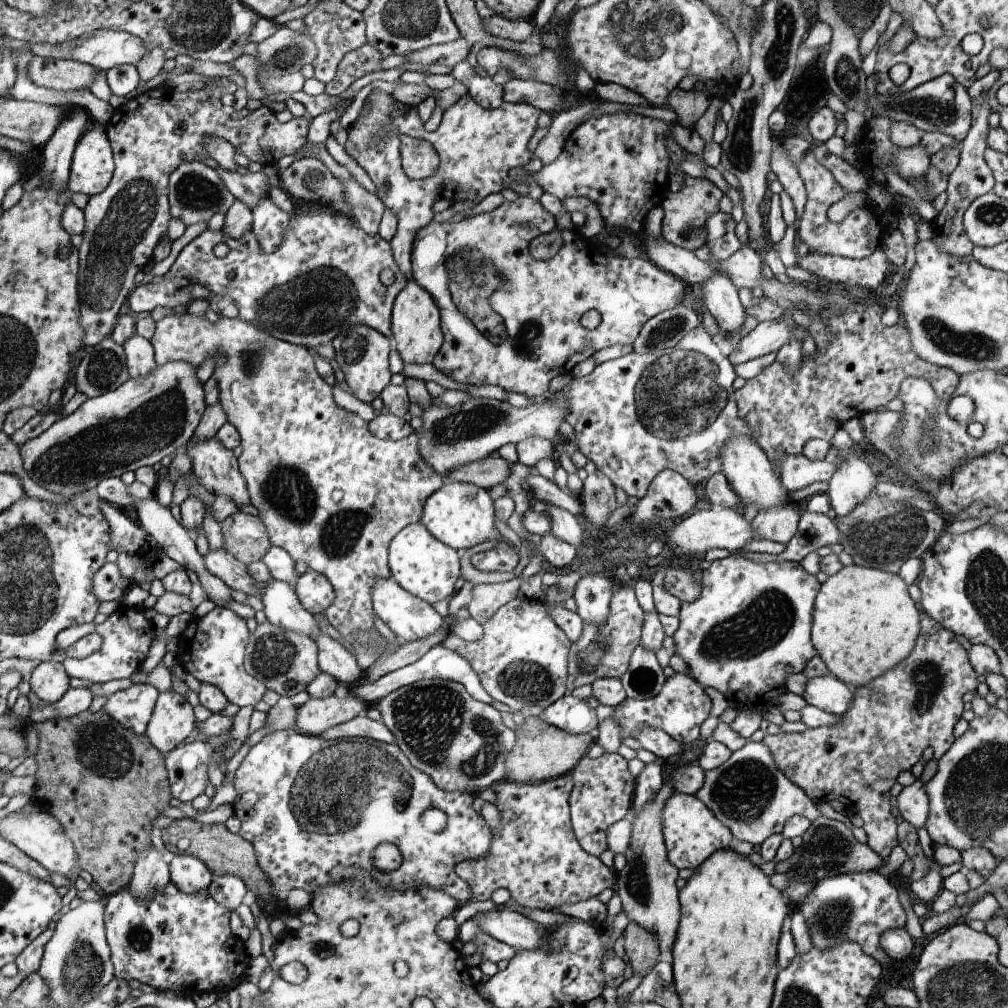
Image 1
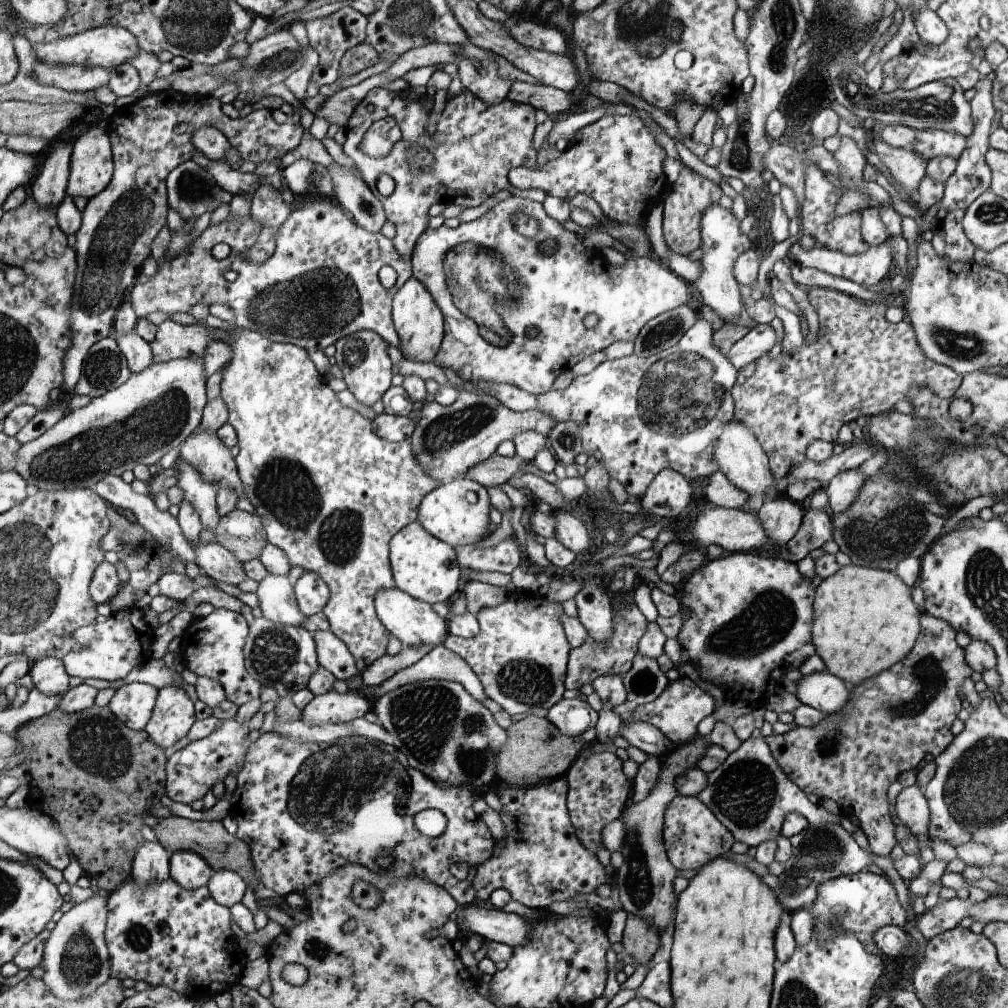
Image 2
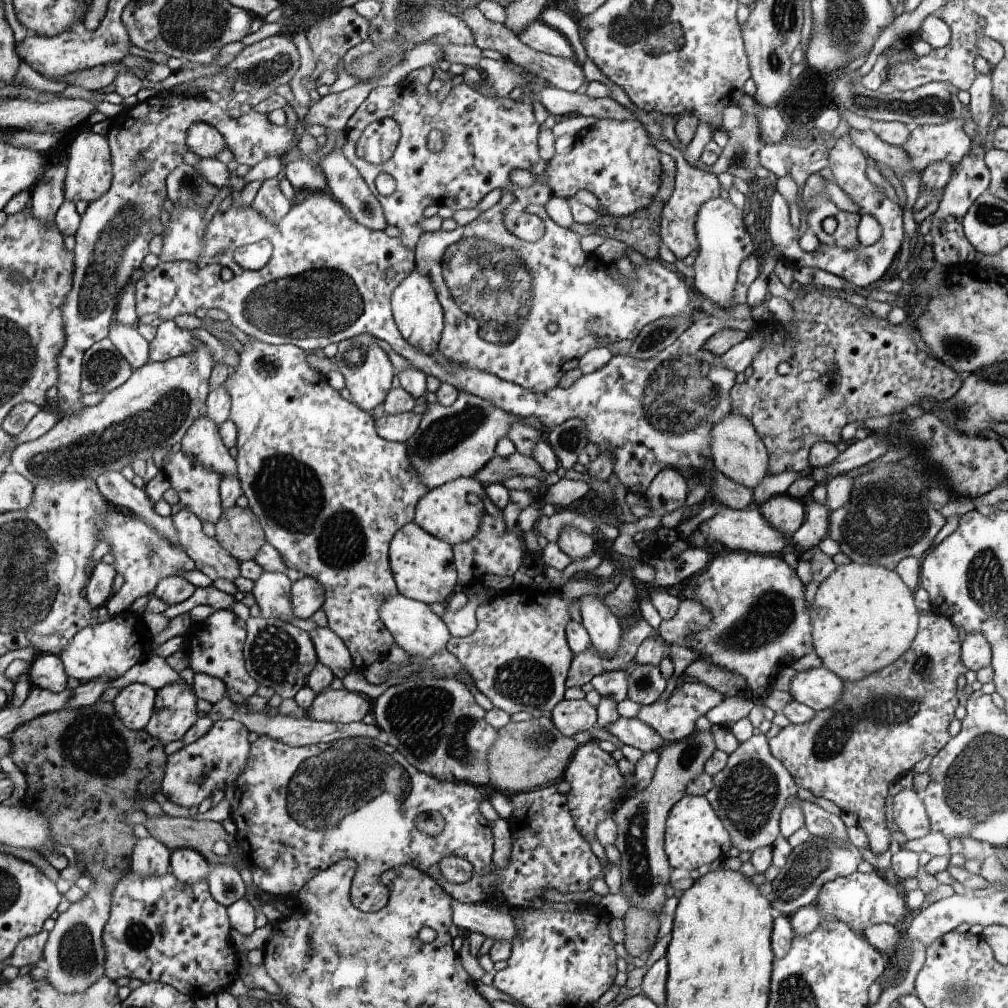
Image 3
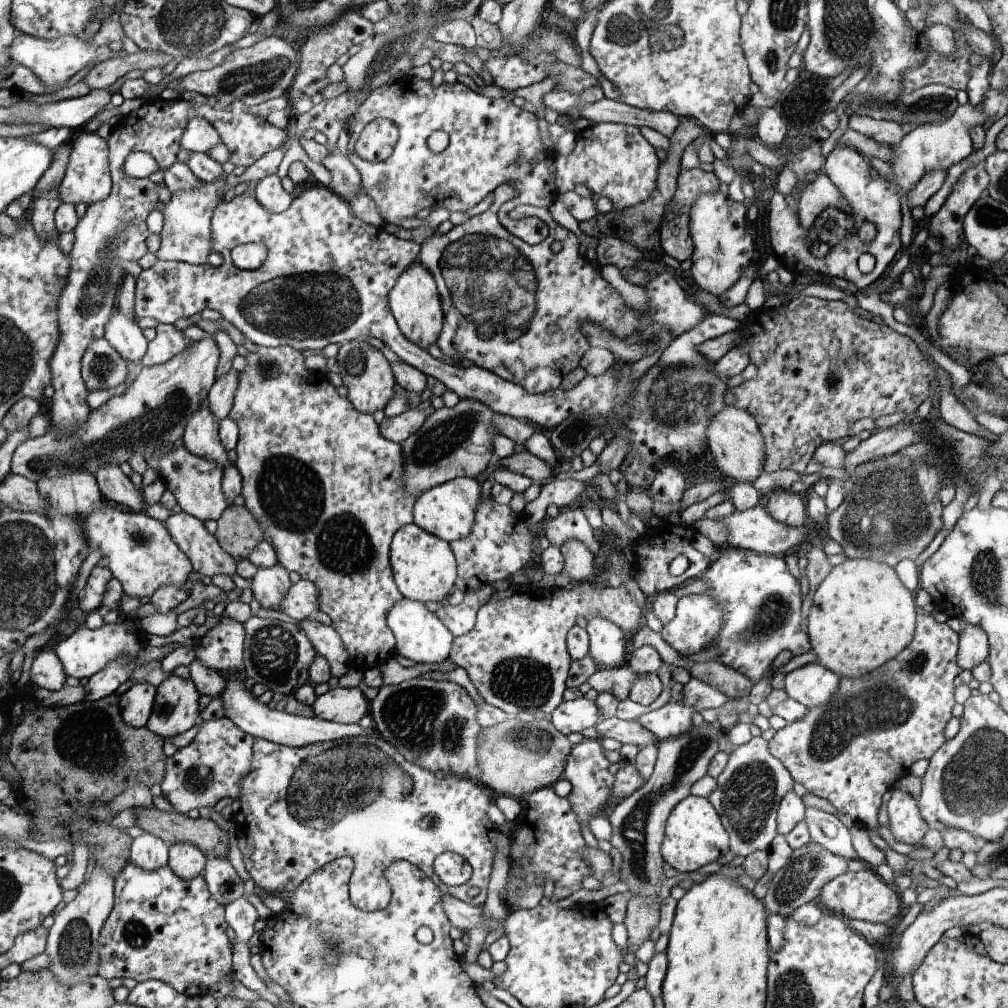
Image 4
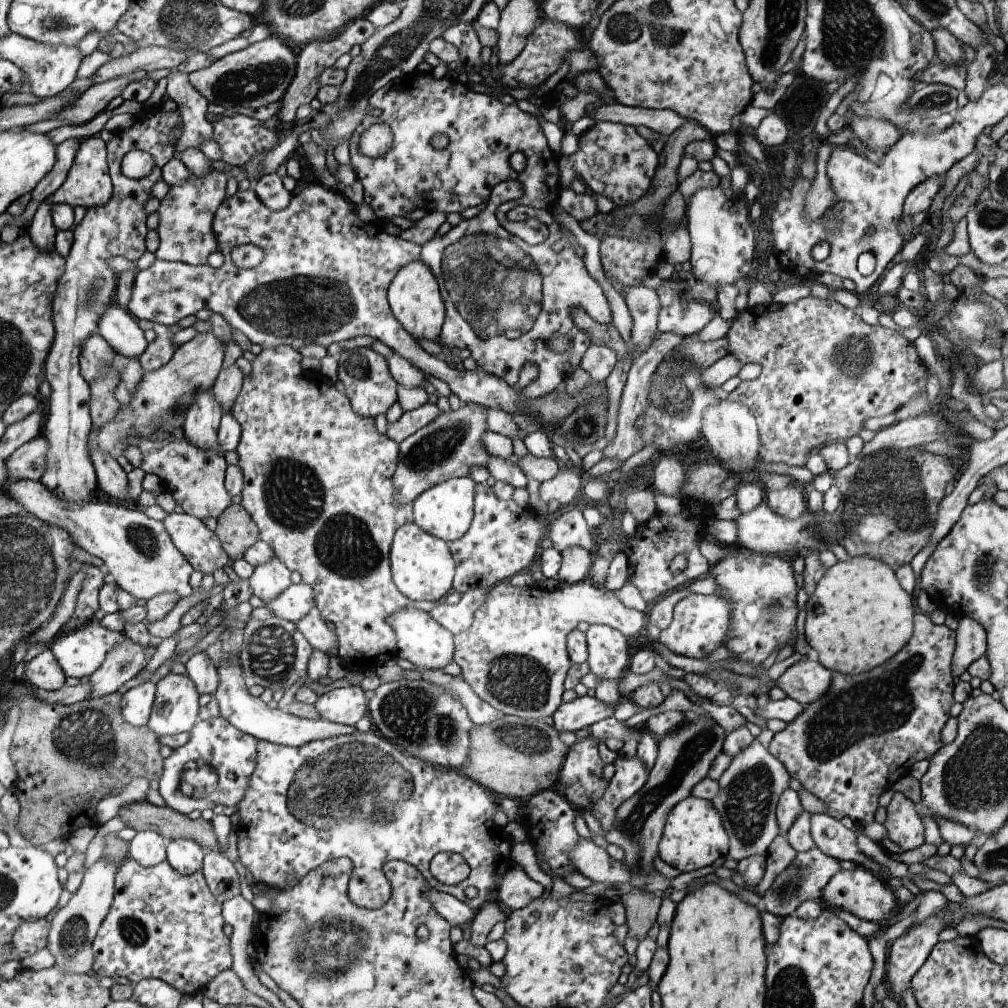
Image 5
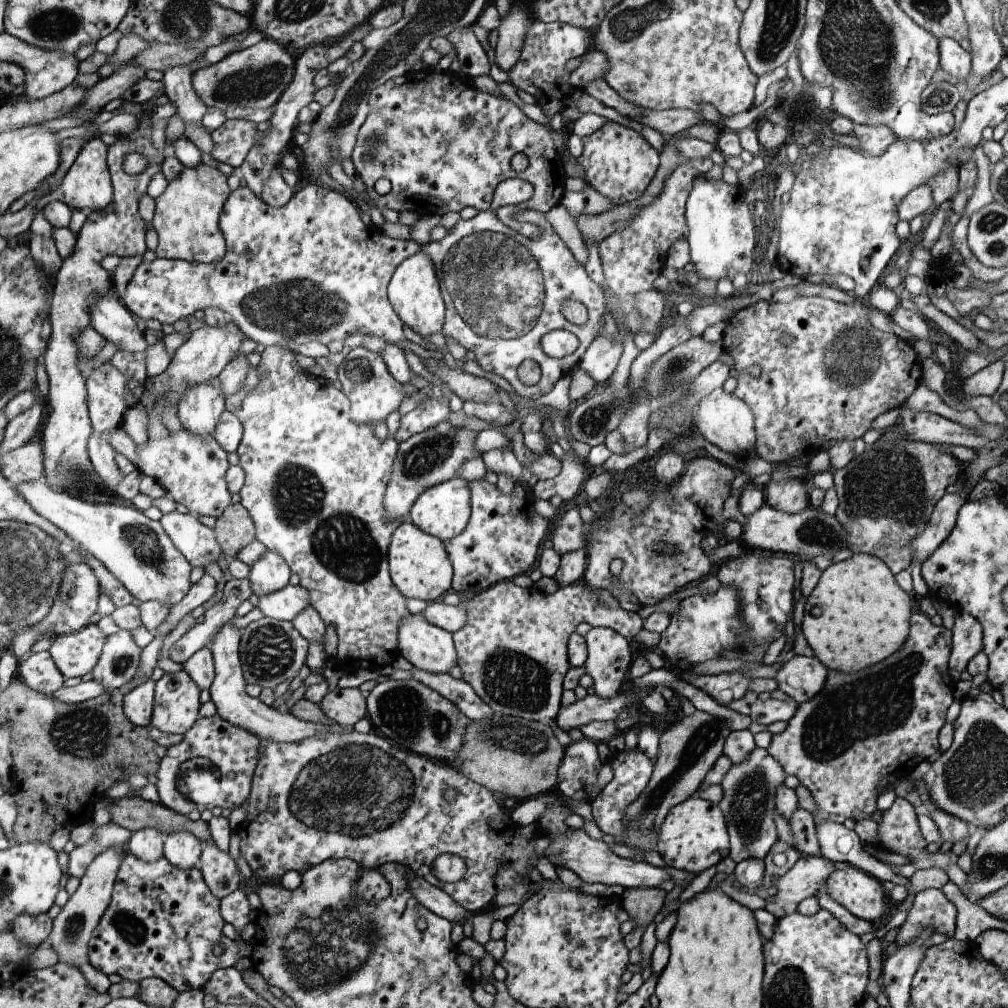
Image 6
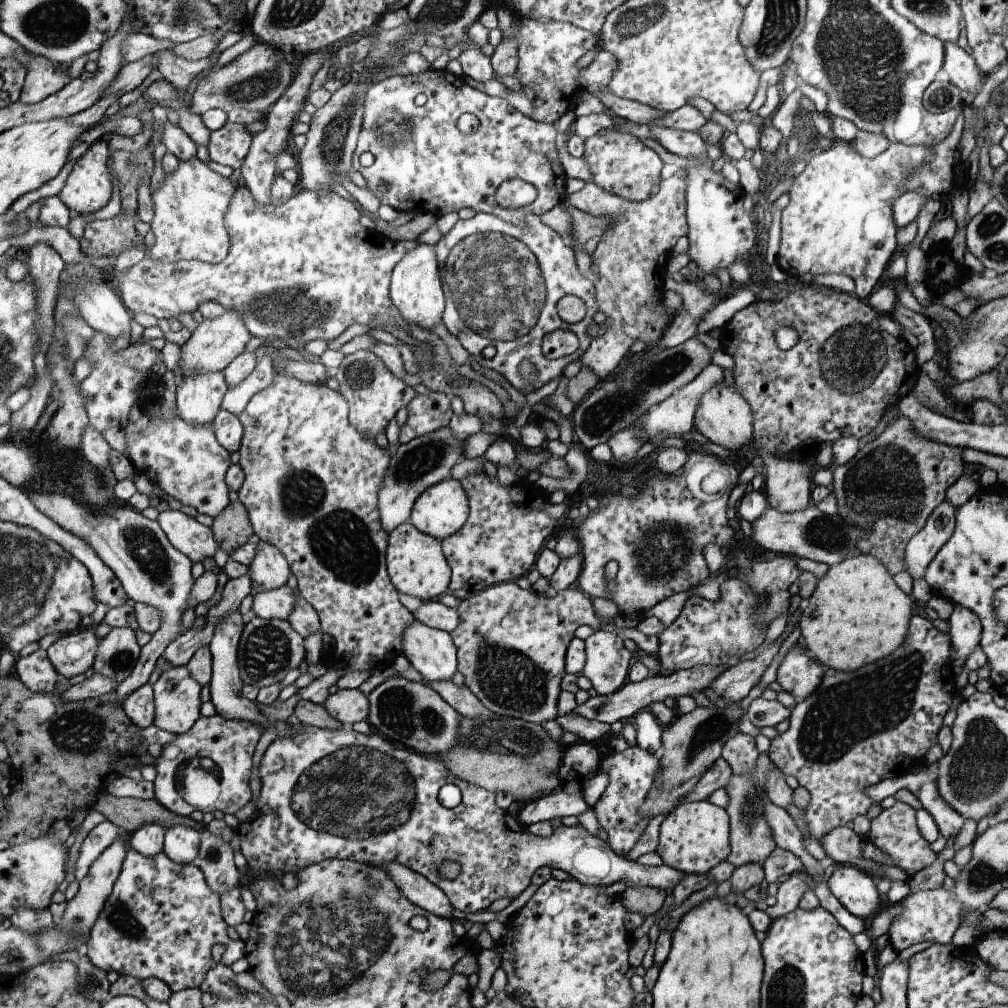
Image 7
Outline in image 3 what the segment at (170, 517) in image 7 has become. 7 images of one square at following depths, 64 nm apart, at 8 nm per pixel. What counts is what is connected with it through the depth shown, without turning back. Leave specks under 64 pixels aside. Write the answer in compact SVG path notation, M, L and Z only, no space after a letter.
M183 507L176 515L171 515L174 526L178 531L178 538L185 553L195 562L195 568L209 576L212 581L226 578L232 582L241 576L241 564L215 539L209 538L202 531L203 521L199 516Z

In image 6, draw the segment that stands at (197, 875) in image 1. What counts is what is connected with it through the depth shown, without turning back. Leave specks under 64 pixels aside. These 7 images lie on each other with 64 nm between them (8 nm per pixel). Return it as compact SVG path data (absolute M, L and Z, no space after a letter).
M189 832L170 833L163 842L163 853L172 866L182 870L197 867L203 849L203 842Z

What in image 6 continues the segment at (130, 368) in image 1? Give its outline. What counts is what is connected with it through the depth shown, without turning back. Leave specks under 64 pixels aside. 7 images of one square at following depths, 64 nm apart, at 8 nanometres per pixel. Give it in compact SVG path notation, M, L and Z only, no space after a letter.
M108 292L91 307L91 322L92 329L120 350L142 352L149 346L132 314L116 300L112 292Z

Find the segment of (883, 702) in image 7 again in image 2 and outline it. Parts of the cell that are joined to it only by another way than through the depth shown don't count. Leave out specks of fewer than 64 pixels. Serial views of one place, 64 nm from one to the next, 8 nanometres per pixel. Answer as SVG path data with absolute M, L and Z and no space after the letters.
M924 611L919 619L920 634L912 650L900 662L882 671L875 678L855 685L842 710L825 714L825 718L814 726L798 726L783 734L764 738L783 773L802 792L807 795L816 794L820 800L831 798L844 810L852 810L853 816L860 822L859 828L867 836L871 852L878 856L888 856L897 844L886 795L890 784L896 781L904 770L918 769L926 754L932 754L936 758L947 749L955 737L951 726L962 709L962 695L974 710L977 710L983 701L970 677L973 670L966 662L965 650L956 643L958 632L947 622Z

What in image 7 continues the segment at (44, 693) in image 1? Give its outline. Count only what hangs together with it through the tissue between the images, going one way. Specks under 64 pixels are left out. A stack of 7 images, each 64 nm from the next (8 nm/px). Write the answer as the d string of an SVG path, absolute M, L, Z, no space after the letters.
M38 649L27 657L19 657L15 664L14 676L18 677L23 685L37 693L52 692L58 682L58 672L52 664L49 656L46 656L44 649Z

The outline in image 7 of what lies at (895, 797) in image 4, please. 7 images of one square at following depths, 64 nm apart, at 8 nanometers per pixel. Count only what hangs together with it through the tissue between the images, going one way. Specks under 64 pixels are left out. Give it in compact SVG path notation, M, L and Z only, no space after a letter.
M896 801L894 806L883 809L880 815L871 821L871 830L865 841L872 843L876 848L880 848L888 854L894 860L895 866L908 872L908 879L930 866L938 858L938 854L930 849L930 843L926 842L921 835L916 822L916 813L917 810L909 804Z

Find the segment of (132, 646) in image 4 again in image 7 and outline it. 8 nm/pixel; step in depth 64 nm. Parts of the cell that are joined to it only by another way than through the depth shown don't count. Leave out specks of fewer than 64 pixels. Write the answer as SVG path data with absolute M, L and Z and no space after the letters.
M94 626L58 637L47 649L58 673L67 679L84 674L97 656L101 642L94 634Z

